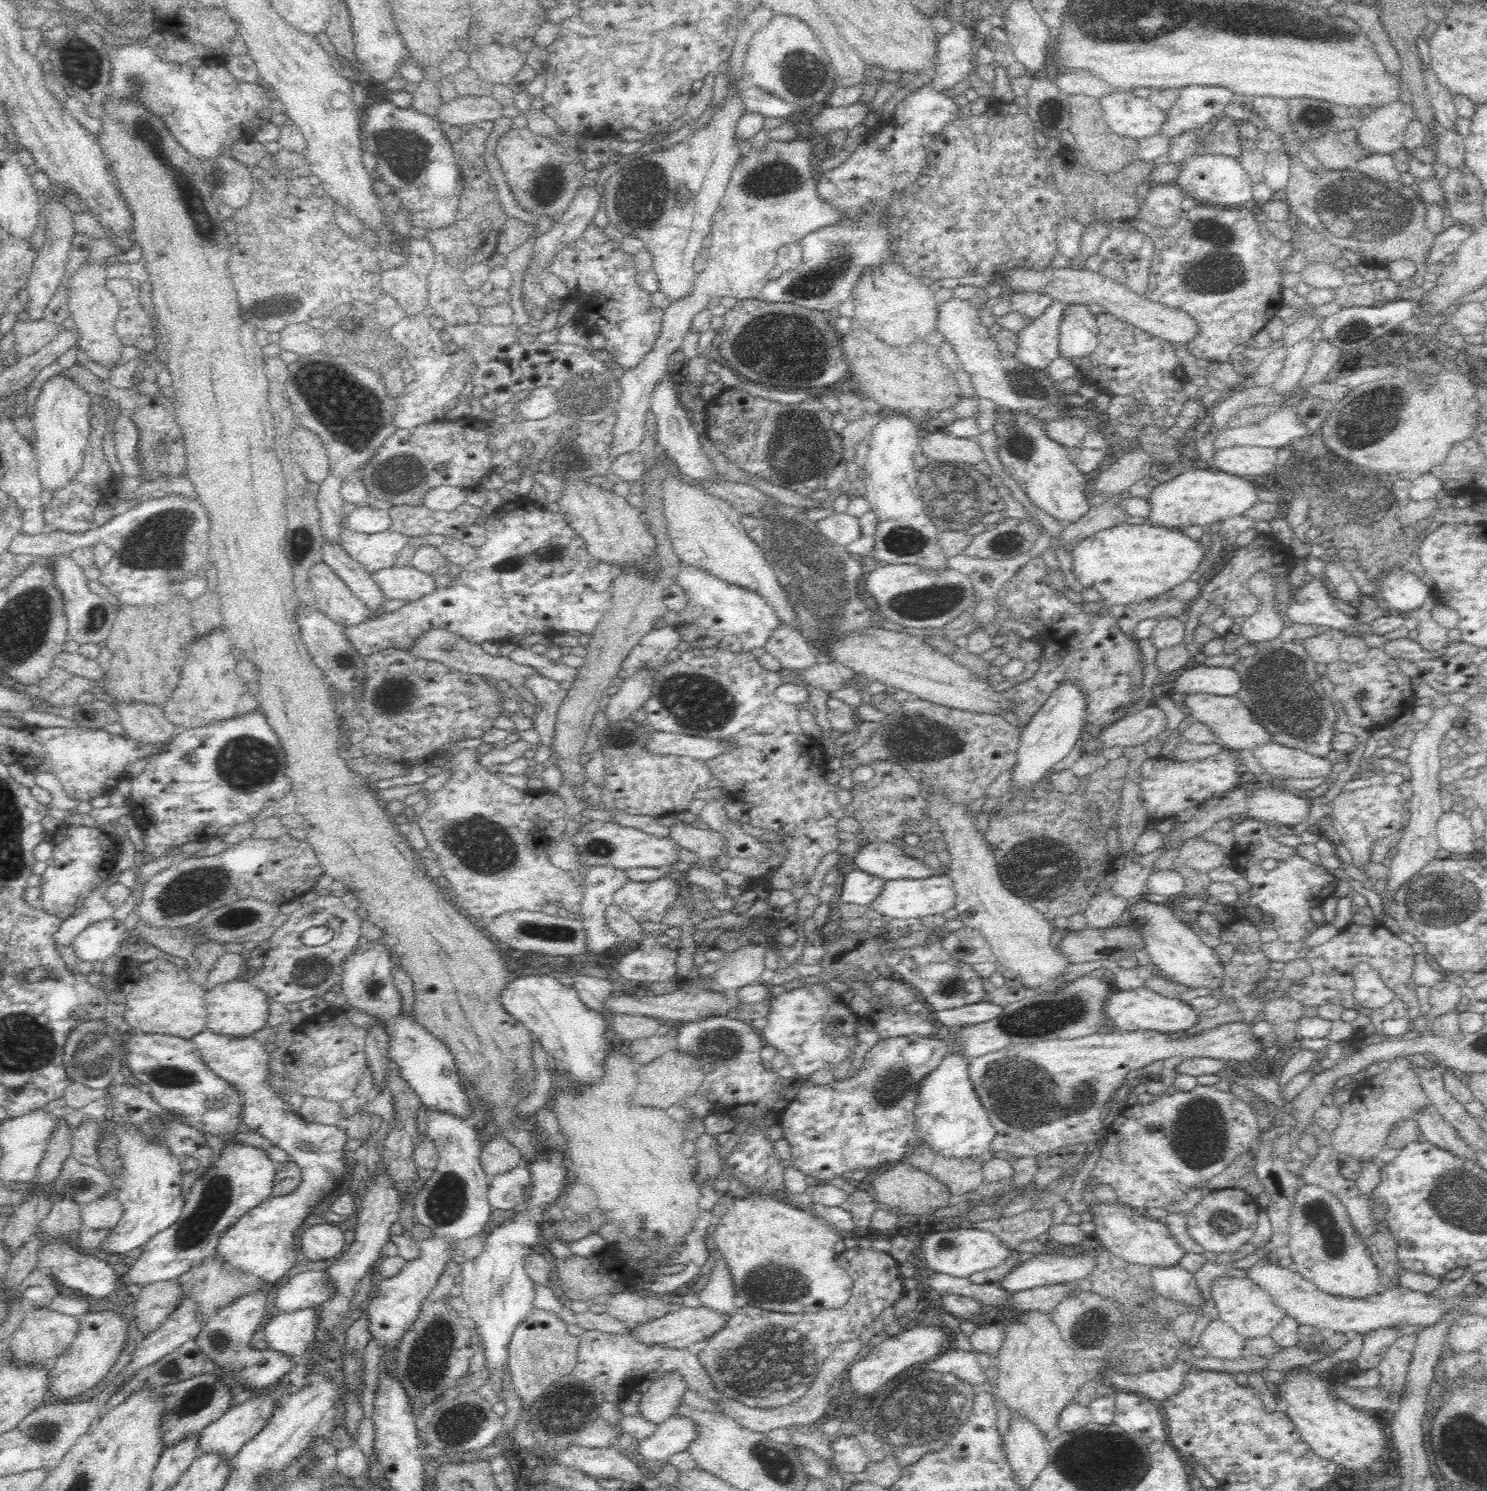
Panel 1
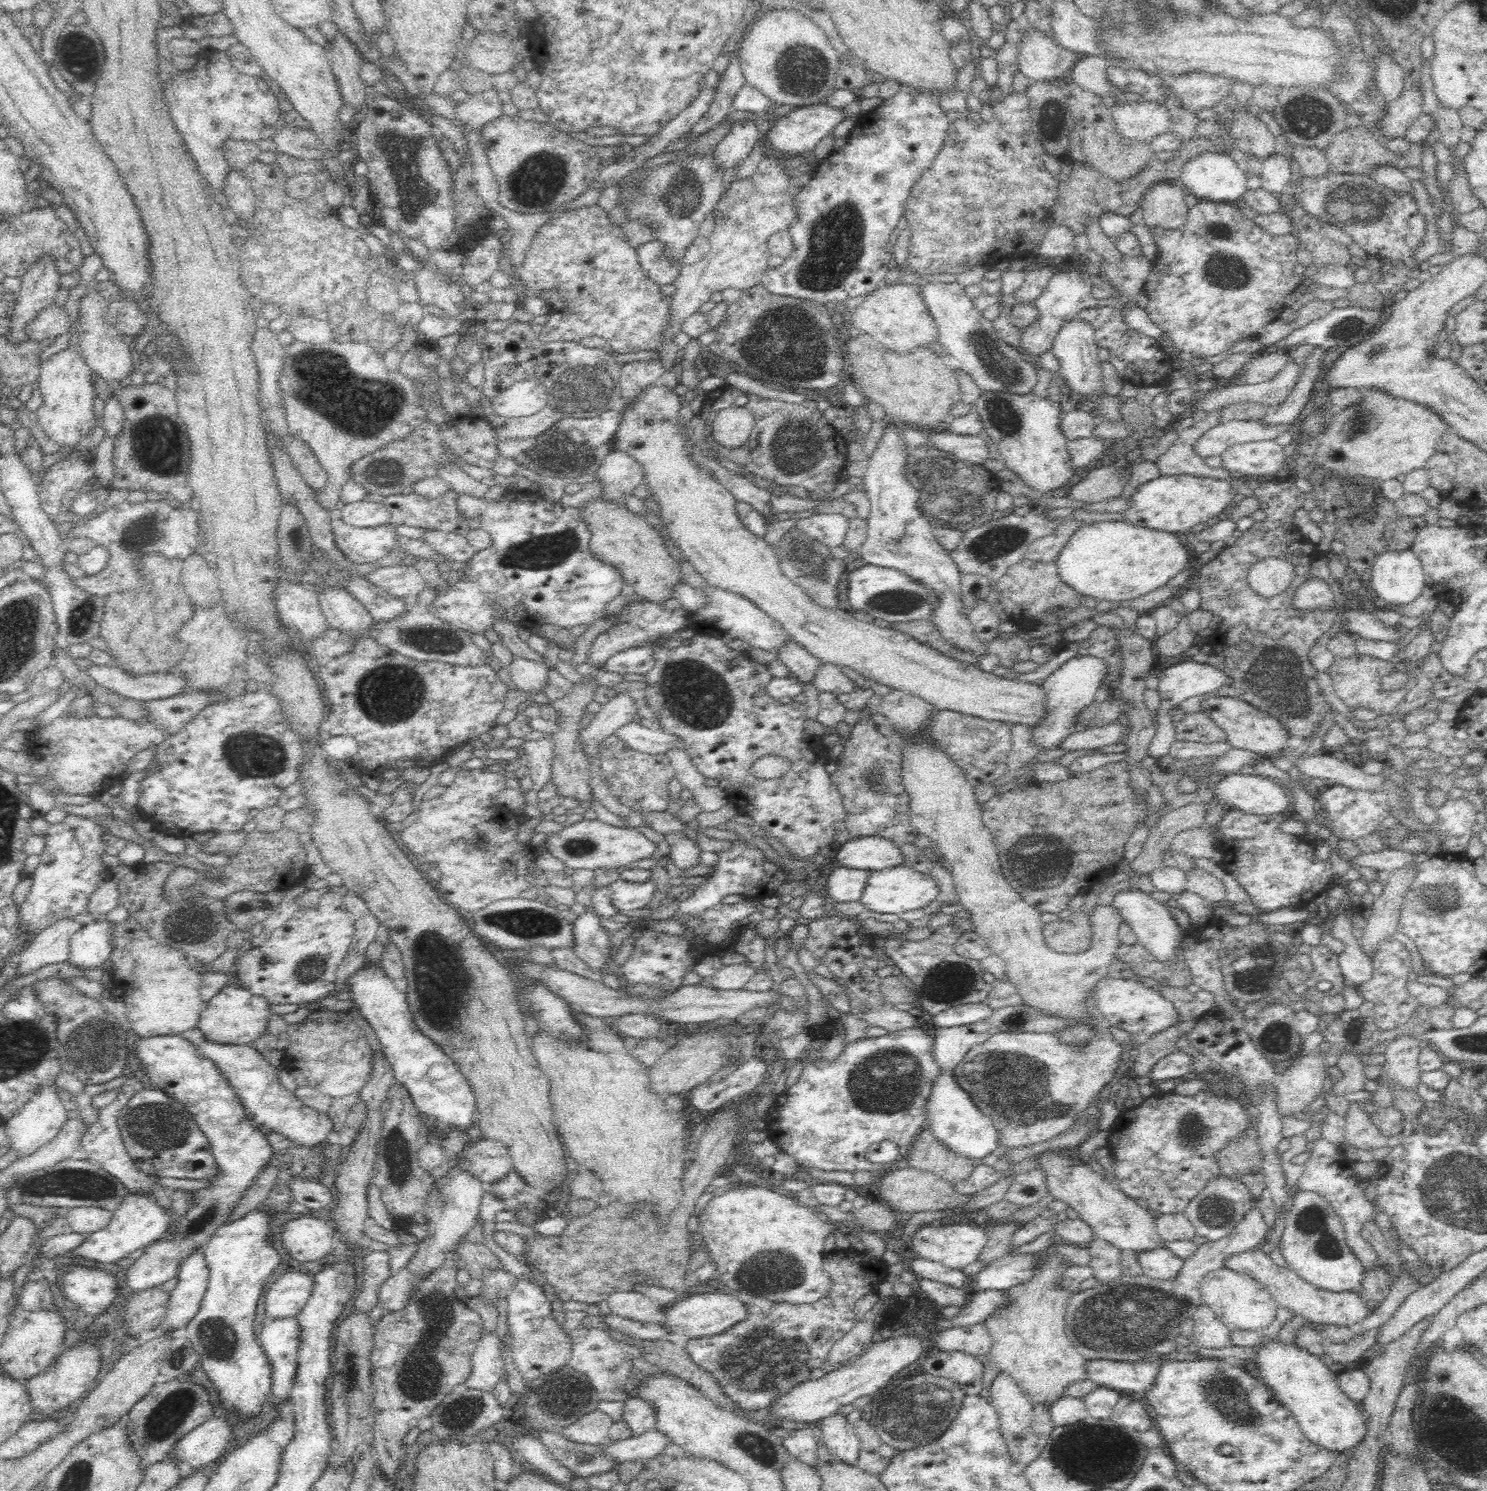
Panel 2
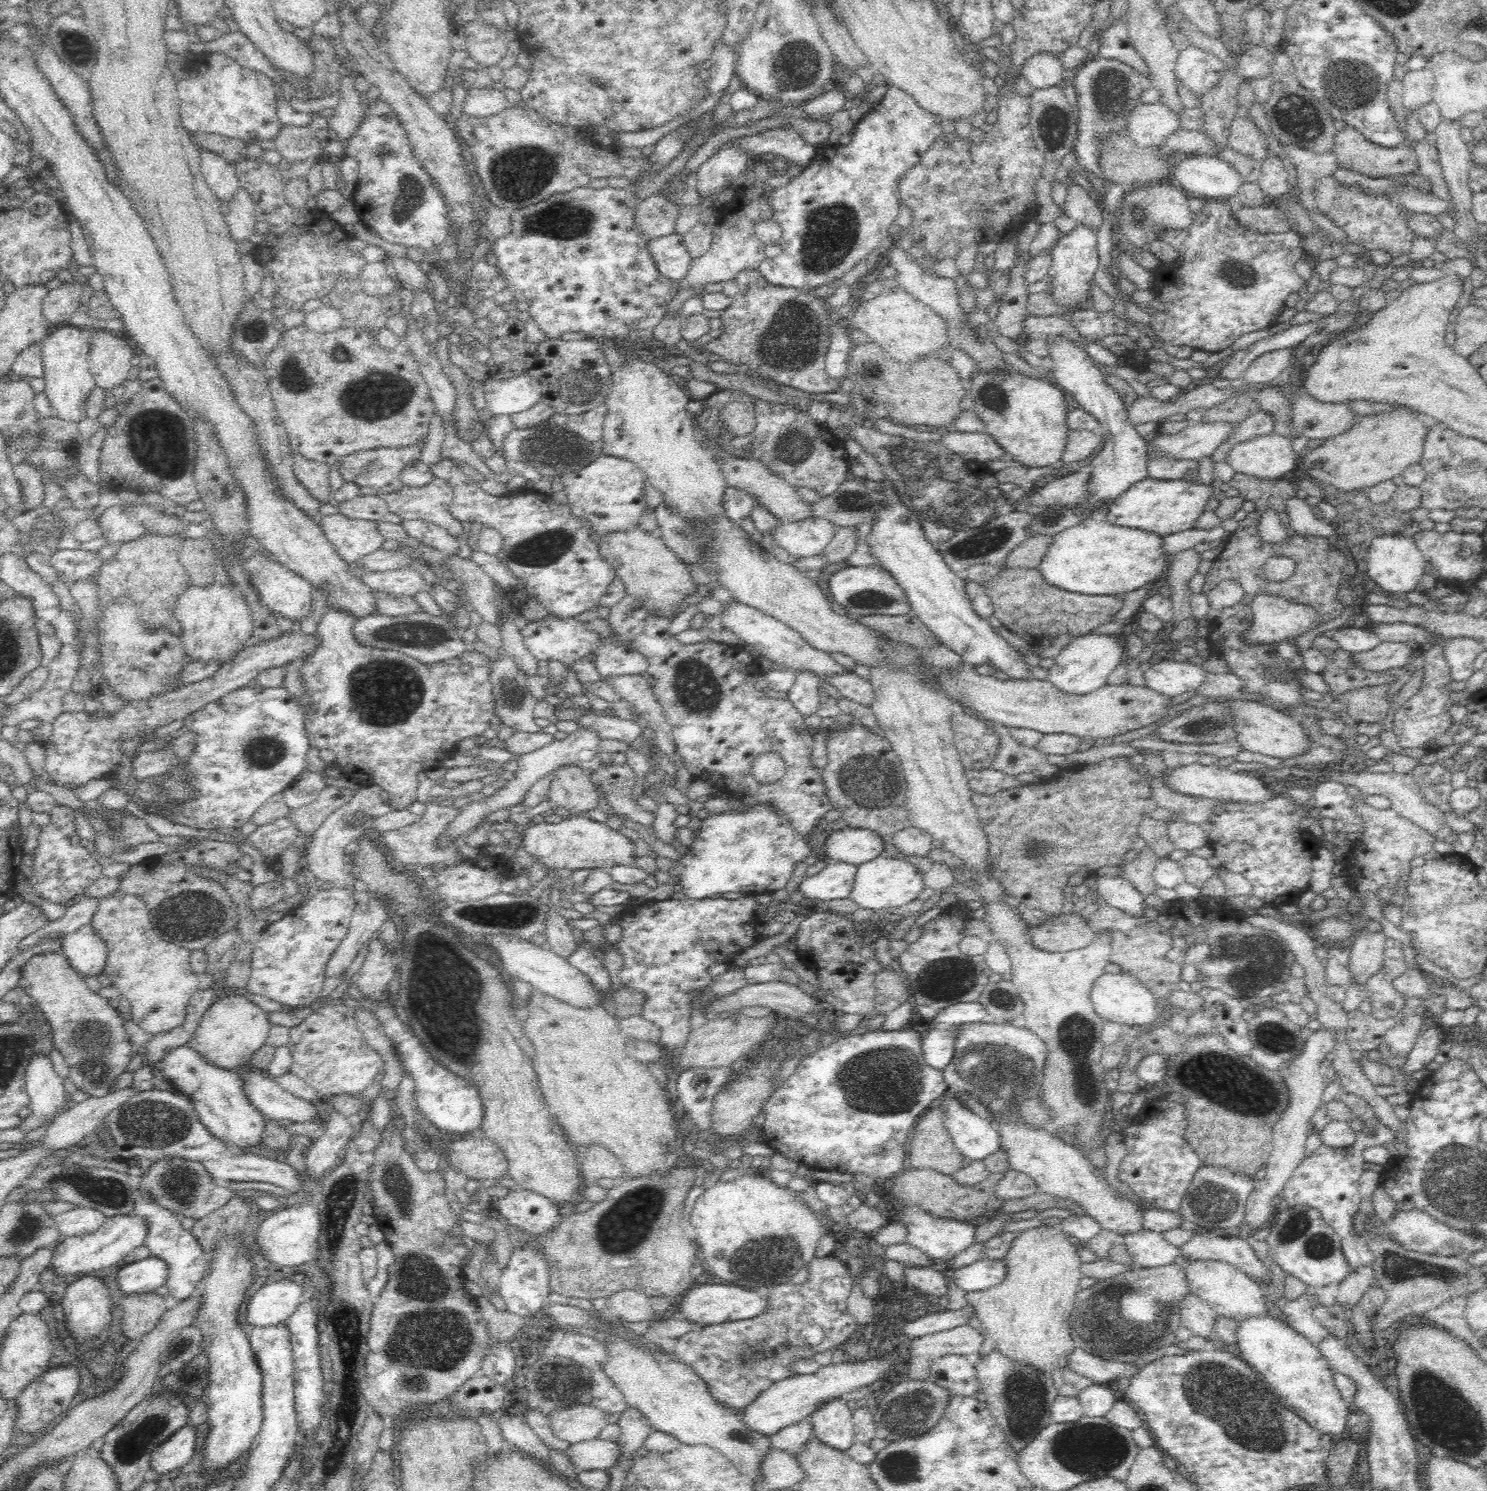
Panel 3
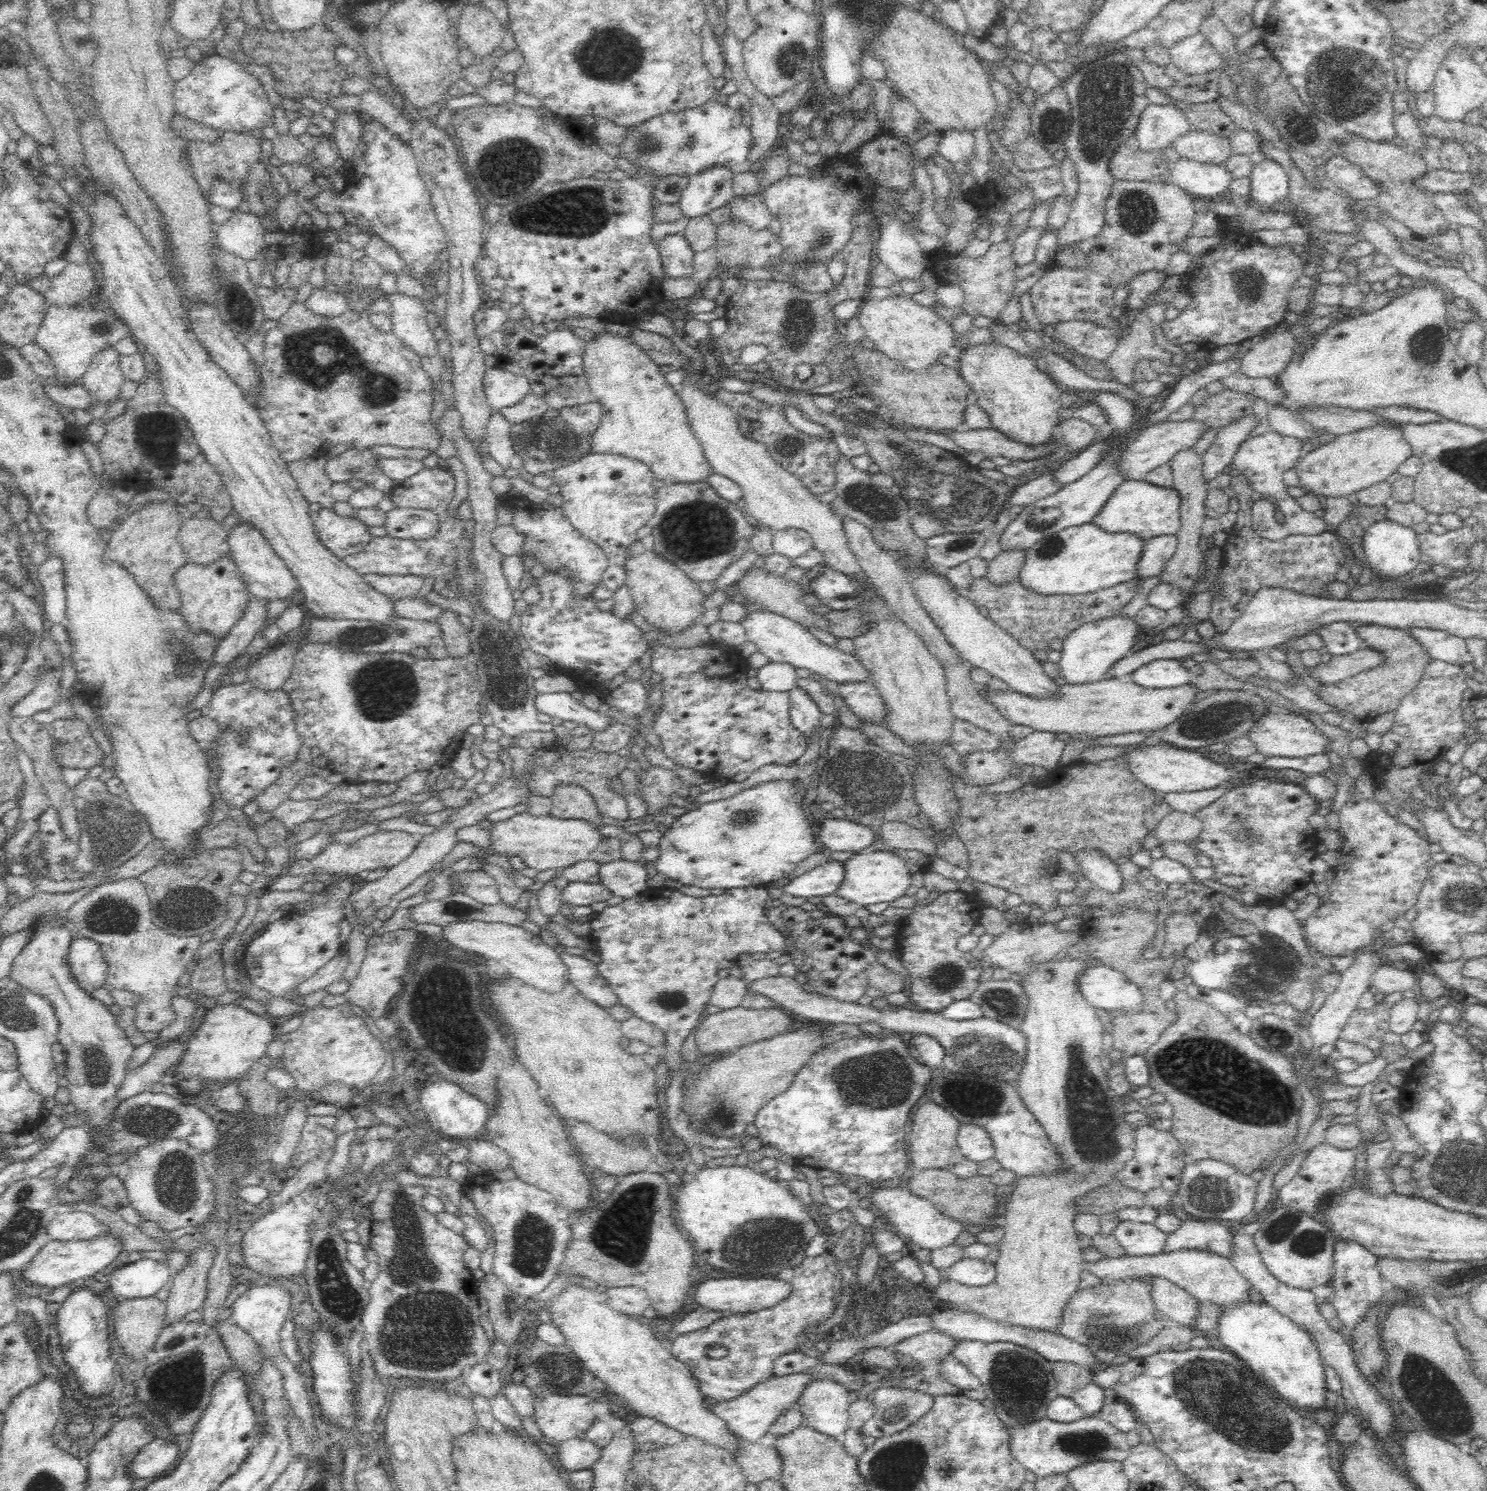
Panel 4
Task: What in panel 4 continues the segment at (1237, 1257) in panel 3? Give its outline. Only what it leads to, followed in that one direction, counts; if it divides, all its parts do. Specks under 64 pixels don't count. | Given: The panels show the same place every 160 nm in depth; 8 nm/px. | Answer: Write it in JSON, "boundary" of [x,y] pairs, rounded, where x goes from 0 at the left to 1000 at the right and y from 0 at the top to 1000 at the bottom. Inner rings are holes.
{"boundary":[[[798,818],[795,820],[794,825],[785,829],[783,840],[787,840],[794,838],[809,838],[815,840],[829,845],[831,842],[829,835],[830,827],[829,827],[828,822],[818,820],[815,819]]]}

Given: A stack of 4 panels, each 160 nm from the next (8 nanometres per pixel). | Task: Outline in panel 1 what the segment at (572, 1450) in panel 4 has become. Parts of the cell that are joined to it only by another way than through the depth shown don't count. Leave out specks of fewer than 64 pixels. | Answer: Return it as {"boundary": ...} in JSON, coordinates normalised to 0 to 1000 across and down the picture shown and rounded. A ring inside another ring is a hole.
{"boundary":[[[453,949],[443,956],[441,962],[430,967],[430,975],[433,979],[449,980],[453,975],[463,974],[469,964],[469,956],[464,950]]]}

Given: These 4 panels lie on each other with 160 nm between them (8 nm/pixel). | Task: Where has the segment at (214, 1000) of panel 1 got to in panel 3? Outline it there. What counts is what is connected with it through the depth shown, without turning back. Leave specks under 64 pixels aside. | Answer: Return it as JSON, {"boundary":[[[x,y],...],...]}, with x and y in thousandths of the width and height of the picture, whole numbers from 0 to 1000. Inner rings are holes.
{"boundary":[[[154,663],[147,666],[126,701],[133,704],[148,716],[157,717],[165,714],[169,707],[179,699],[182,688],[180,679],[171,673],[168,669]]]}

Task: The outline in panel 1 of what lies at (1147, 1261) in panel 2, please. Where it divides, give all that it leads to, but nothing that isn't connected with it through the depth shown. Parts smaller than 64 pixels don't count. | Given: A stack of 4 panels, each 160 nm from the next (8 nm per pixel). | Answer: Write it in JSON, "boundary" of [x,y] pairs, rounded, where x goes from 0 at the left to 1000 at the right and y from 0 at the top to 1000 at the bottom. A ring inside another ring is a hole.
{"boundary":[[[794,848],[789,850],[776,850],[774,852],[776,867],[781,871],[799,877],[799,880],[808,883],[811,876],[810,866],[805,862],[802,854]]]}

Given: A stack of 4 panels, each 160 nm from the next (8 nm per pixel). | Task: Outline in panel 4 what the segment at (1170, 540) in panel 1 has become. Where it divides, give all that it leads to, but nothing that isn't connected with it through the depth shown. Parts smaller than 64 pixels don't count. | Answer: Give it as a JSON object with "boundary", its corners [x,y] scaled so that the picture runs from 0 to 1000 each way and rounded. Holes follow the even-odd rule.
{"boundary":[[[730,351],[714,355],[691,368],[685,390],[701,399],[734,398],[753,392],[765,389],[765,378],[771,362],[761,357],[745,357],[736,351]]]}

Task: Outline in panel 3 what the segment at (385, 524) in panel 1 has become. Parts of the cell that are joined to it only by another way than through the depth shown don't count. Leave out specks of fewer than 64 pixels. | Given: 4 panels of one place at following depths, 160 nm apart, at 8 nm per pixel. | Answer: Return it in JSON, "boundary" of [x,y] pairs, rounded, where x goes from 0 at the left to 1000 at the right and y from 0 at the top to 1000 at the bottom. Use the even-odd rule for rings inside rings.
{"boundary":[[[241,332],[240,334],[229,337],[227,344],[236,349],[254,351],[258,349],[262,343],[259,336],[256,335],[256,332]]]}

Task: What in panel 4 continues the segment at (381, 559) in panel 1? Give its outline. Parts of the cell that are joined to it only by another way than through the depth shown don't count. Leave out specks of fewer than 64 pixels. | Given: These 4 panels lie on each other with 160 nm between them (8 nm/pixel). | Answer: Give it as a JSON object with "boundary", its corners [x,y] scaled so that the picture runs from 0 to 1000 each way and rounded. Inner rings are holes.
{"boundary":[[[223,341],[208,345],[215,363],[230,376],[245,369],[252,362],[248,354],[238,345],[231,347]]]}

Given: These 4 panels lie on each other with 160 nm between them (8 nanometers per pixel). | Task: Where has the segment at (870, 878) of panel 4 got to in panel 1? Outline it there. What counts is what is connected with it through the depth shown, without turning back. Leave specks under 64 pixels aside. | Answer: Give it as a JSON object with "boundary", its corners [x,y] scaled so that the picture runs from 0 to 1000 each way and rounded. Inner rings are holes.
{"boundary":[[[633,586],[623,590],[595,591],[594,598],[588,605],[586,605],[585,608],[590,610],[594,616],[612,618],[612,616],[616,616],[623,618],[624,614],[634,614],[637,610],[642,610],[643,606],[642,594],[638,587]]]}

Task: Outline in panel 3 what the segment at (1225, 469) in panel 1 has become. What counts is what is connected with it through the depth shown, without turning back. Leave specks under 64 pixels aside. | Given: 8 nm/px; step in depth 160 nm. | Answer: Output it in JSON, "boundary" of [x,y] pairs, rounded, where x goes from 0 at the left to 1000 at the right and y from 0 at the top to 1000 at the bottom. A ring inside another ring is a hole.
{"boundary":[[[857,290],[830,298],[824,307],[824,309],[830,315],[831,317],[857,323],[872,317],[874,315],[874,309],[873,305],[870,302],[869,294]]]}

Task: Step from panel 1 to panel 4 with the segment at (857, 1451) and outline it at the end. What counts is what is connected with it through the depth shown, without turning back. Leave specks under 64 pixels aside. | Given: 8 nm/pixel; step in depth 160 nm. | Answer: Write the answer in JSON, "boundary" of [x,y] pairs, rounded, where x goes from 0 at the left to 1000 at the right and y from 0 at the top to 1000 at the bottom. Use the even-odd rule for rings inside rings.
{"boundary":[[[557,924],[545,927],[535,944],[539,948],[542,957],[568,968],[568,963],[572,958],[572,942],[570,932]]]}

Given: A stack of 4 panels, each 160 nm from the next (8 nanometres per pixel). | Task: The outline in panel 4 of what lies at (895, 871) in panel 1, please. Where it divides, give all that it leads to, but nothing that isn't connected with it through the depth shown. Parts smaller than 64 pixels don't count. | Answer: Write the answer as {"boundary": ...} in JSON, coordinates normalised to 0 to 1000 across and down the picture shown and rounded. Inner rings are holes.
{"boundary":[[[570,549],[555,550],[553,553],[551,561],[551,567],[554,567],[555,571],[584,571],[588,565],[588,559],[584,554],[573,552]]]}

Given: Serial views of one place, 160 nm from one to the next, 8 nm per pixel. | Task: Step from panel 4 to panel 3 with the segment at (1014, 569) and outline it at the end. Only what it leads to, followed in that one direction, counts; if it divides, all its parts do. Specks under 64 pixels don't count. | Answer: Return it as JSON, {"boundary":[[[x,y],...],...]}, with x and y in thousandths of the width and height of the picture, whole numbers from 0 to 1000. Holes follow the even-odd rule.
{"boundary":[[[695,359],[691,362],[689,362],[685,368],[682,368],[678,372],[676,380],[687,380],[689,381],[694,381],[699,380],[704,372],[706,366],[709,365],[710,359],[709,359]]]}

